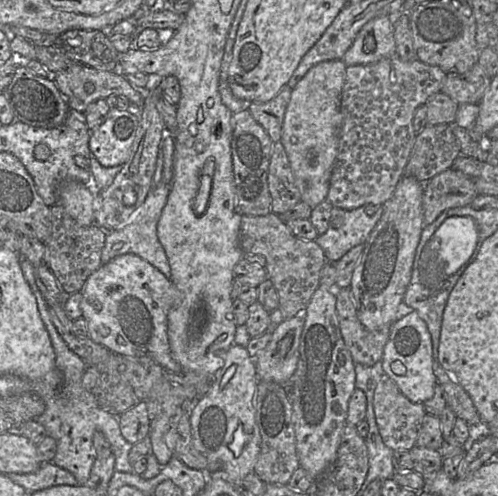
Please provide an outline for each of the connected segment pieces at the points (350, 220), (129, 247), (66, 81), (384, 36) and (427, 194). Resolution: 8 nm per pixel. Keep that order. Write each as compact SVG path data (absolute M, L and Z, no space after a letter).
M380 205L377 211L371 216L365 213L364 206L352 210L333 207L327 231L315 239L316 243L324 251L327 262L338 261L353 247L364 244L379 221L382 213L383 205Z
M153 185L144 203L122 225L115 229L103 229L106 233L106 240L101 255L102 264L117 256L131 253L141 257L164 274L166 278L171 279L168 258L157 235L157 224L167 203L170 191L171 185Z
M73 63L67 69L50 75L67 101L70 111L84 113L94 101L98 99L106 99L110 95L126 97L130 101L128 109L130 112L139 113L142 108L142 91L133 87L119 71L101 71L86 65Z
M381 16L368 21L357 34L342 60L346 66L373 64L396 53L394 17Z
M449 168L437 174L424 185L423 228L445 210L470 206L477 195L473 179L462 172Z

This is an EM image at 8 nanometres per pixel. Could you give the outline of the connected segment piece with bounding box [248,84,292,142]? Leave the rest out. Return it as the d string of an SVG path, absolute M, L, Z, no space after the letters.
M286 85L280 92L267 102L251 102L249 112L266 130L273 142L281 140L282 125L292 89Z

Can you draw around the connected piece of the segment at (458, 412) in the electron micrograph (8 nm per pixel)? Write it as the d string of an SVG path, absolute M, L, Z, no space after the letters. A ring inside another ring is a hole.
M438 353L435 355L433 371L445 392L446 405L452 409L456 417L464 420L468 427L481 426L481 419L470 396L457 379L440 365Z

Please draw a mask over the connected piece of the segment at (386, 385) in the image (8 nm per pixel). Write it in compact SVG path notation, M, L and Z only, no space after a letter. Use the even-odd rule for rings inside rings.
M386 374L374 392L374 413L383 443L394 451L410 451L426 415L423 403L411 402Z

